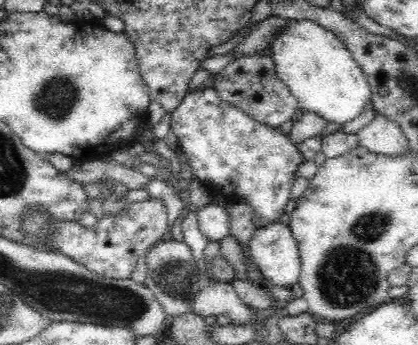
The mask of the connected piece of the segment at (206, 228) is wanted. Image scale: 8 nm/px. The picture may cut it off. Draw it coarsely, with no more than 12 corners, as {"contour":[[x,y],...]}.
{"contour":[[223,200],[199,209],[201,234],[220,242],[229,231],[229,212]]}

